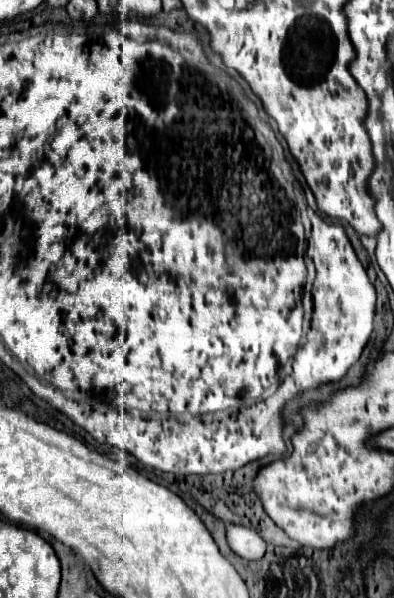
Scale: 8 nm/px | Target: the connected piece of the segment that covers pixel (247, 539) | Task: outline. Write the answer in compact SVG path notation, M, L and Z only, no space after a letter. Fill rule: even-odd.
M230 525L226 531L228 531L226 533L228 545L236 555L240 555L242 559L248 559L248 561L256 561L256 559L264 557L266 541L254 529L248 529L242 525Z

